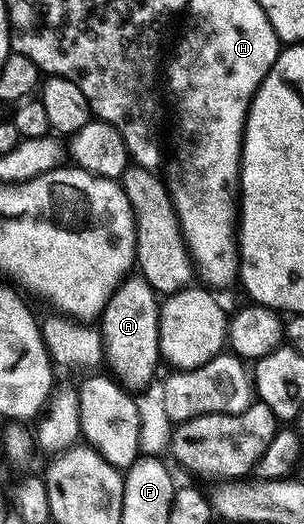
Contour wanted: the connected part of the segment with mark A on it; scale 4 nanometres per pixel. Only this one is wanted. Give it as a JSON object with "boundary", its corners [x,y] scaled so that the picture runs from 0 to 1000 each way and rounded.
{"boundary":[[[461,525],[418,527],[355,571],[329,599],[342,681],[375,702],[372,714],[428,746],[467,742],[507,719],[507,702],[526,691],[520,672],[520,599],[526,567]]]}

